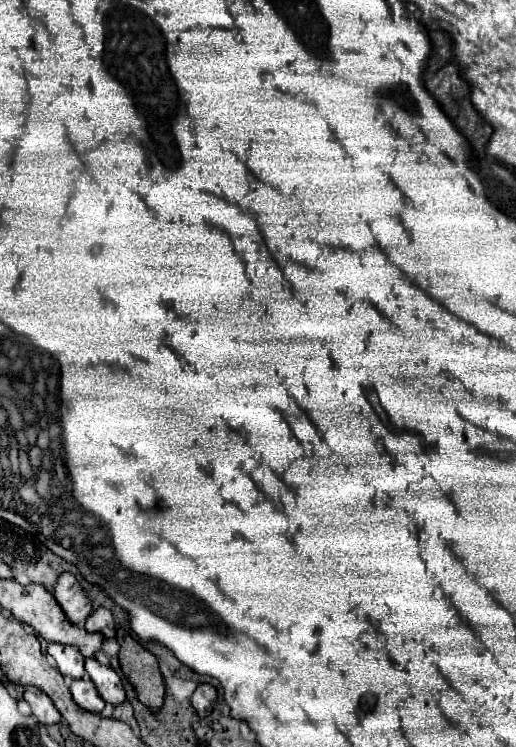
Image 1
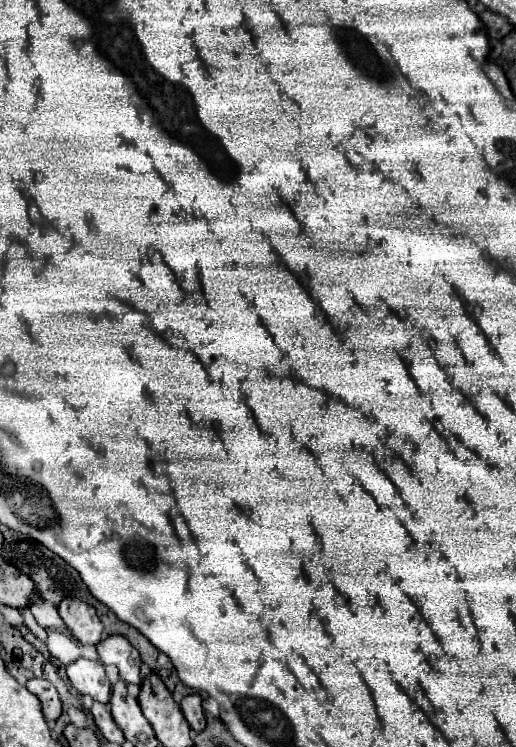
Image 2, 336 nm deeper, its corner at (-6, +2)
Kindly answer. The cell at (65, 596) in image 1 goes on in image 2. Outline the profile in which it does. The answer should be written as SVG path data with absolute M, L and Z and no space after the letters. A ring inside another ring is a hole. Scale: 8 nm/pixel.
M64 598L58 606L58 612L78 642L96 646L102 640L104 626L96 616L96 610L86 602L76 598Z

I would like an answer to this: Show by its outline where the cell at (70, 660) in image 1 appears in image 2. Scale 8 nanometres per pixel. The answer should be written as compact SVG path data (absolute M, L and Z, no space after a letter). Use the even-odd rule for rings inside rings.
M80 658L72 664L68 664L68 678L72 686L82 694L90 696L96 702L108 704L112 696L112 684L104 674L102 662L92 662L86 658Z

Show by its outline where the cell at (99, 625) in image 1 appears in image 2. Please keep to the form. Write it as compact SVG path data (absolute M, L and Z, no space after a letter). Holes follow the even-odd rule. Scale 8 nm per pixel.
M108 636L96 648L98 648L100 662L102 664L114 664L118 668L120 678L126 684L136 684L136 686L142 684L140 654L124 636Z

